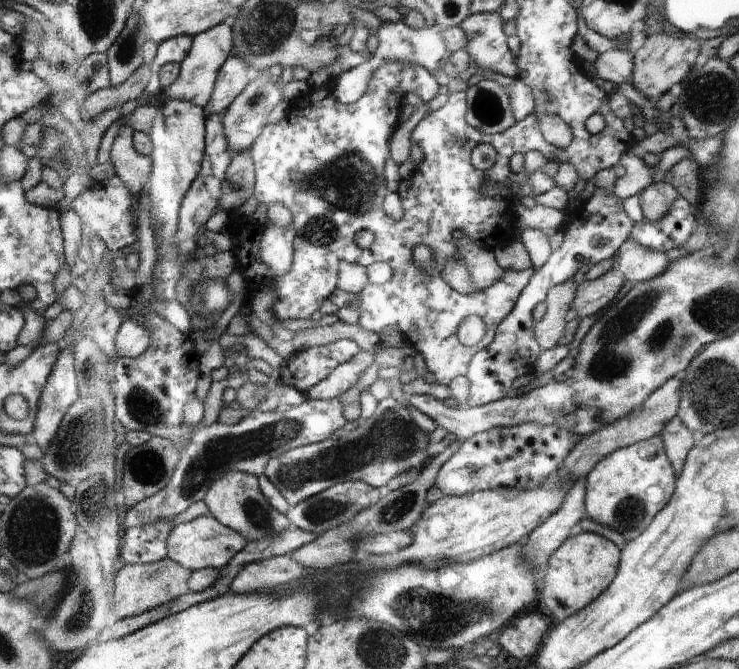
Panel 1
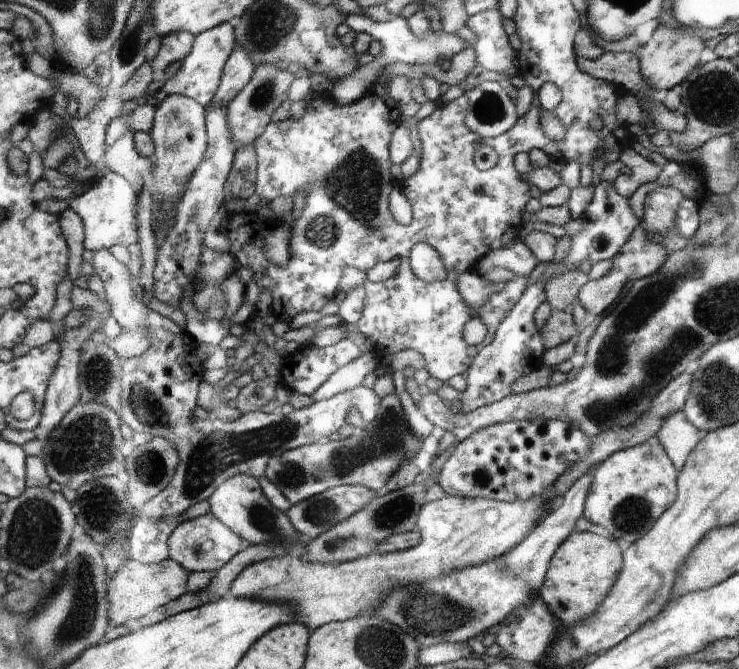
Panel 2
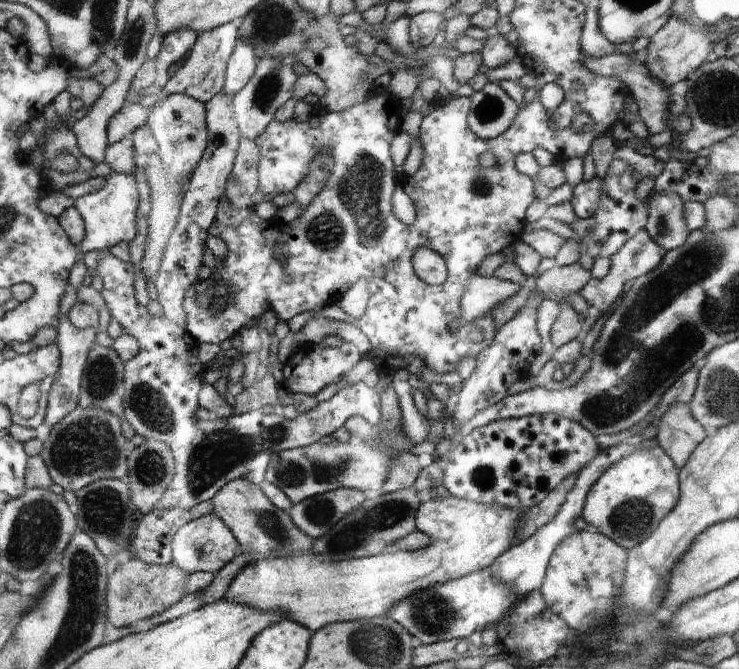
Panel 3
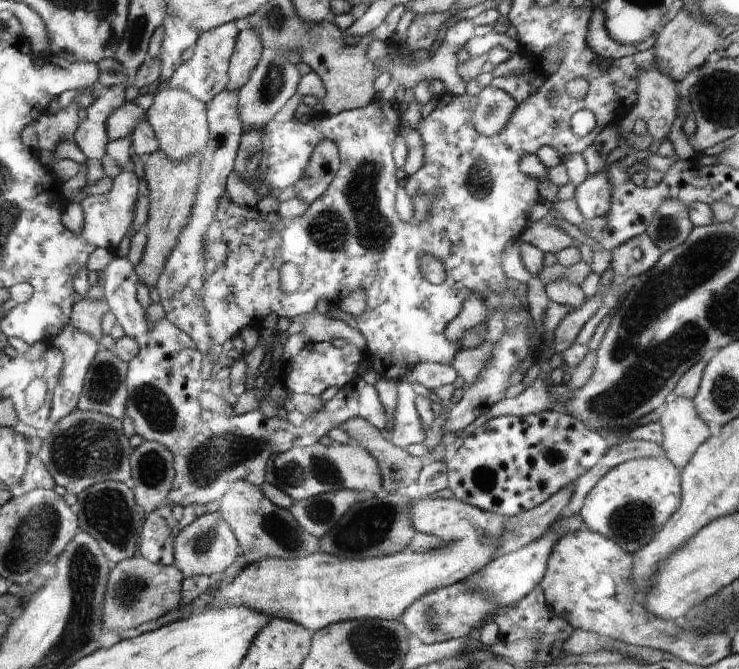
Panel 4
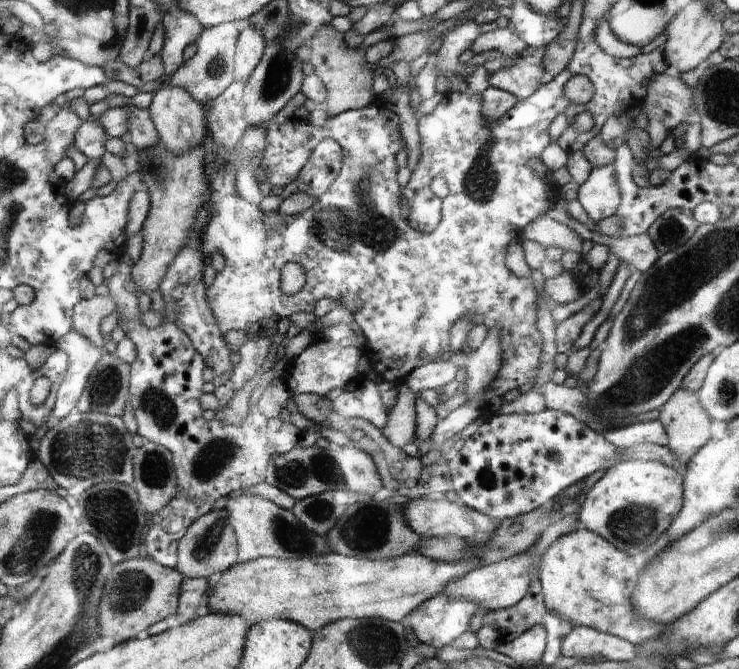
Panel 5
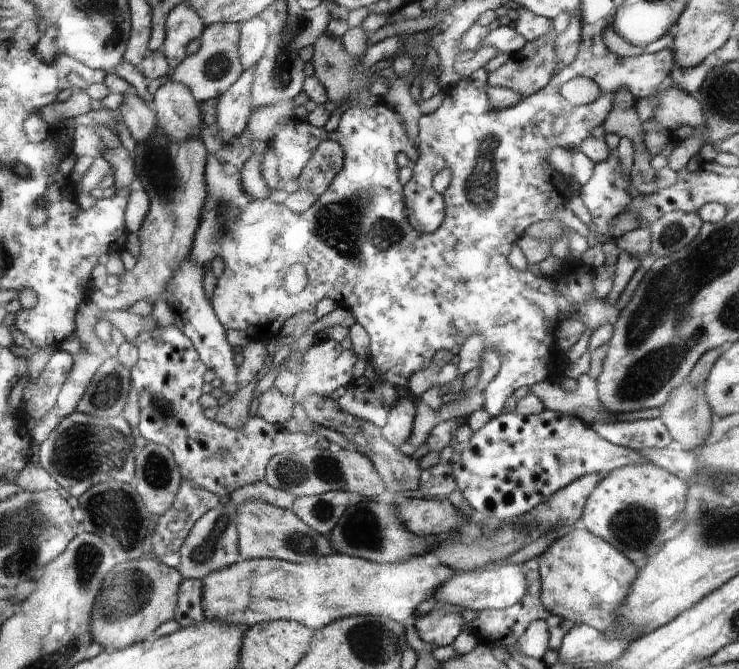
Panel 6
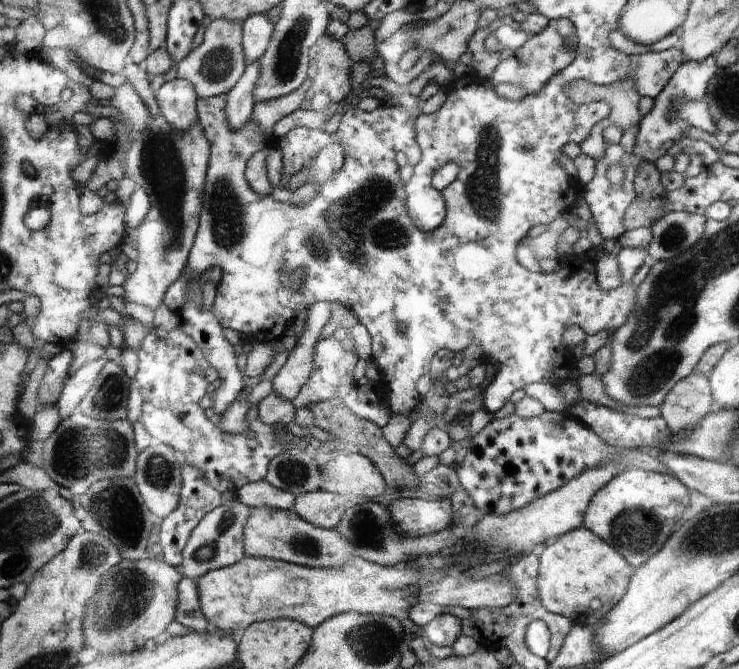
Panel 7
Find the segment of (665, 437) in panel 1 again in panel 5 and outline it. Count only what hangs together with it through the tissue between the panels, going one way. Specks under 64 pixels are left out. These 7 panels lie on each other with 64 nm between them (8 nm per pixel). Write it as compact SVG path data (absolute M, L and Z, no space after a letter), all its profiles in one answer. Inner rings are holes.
M678 389L664 405L659 412L659 421L666 426L669 442L667 448L675 454L674 458L680 464L686 463L706 444L710 439L711 418L705 411L705 408L699 403L697 393Z

